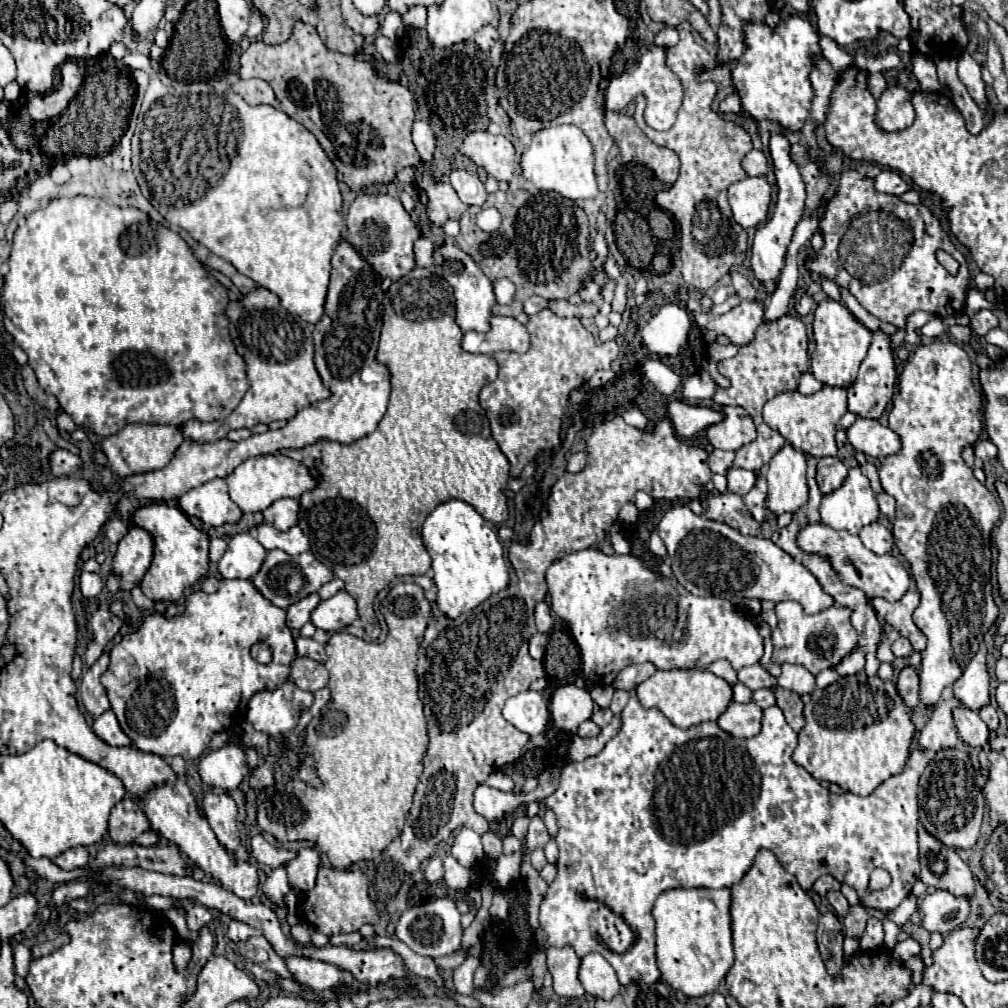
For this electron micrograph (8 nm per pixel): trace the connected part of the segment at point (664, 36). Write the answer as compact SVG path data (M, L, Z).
M664 28L656 34L654 38L654 44L656 46L662 46L662 48L670 48L674 44L678 44L678 30L676 28Z

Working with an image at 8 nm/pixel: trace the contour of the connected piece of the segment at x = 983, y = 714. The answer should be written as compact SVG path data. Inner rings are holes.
M992 706L982 708L978 714L980 714L980 718L988 724L988 728L990 728L990 730L996 730L996 728L998 728L998 714L996 714L996 710L994 710Z

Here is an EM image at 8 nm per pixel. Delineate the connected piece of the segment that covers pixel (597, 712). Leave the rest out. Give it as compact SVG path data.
M596 706L596 708L594 708L594 714L592 714L592 720L594 720L600 728L604 728L604 726L612 720L612 716L614 716L614 714L612 714L608 708L604 710L604 708L598 708L598 706Z

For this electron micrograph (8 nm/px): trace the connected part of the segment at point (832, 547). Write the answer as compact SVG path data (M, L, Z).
M810 524L798 534L798 546L804 552L826 556L832 562L834 570L840 574L842 582L864 590L870 598L880 596L888 602L898 602L910 588L910 574L892 554L884 554L884 556L872 554L870 550L864 548L860 538L852 536L850 532L834 530L824 524Z

